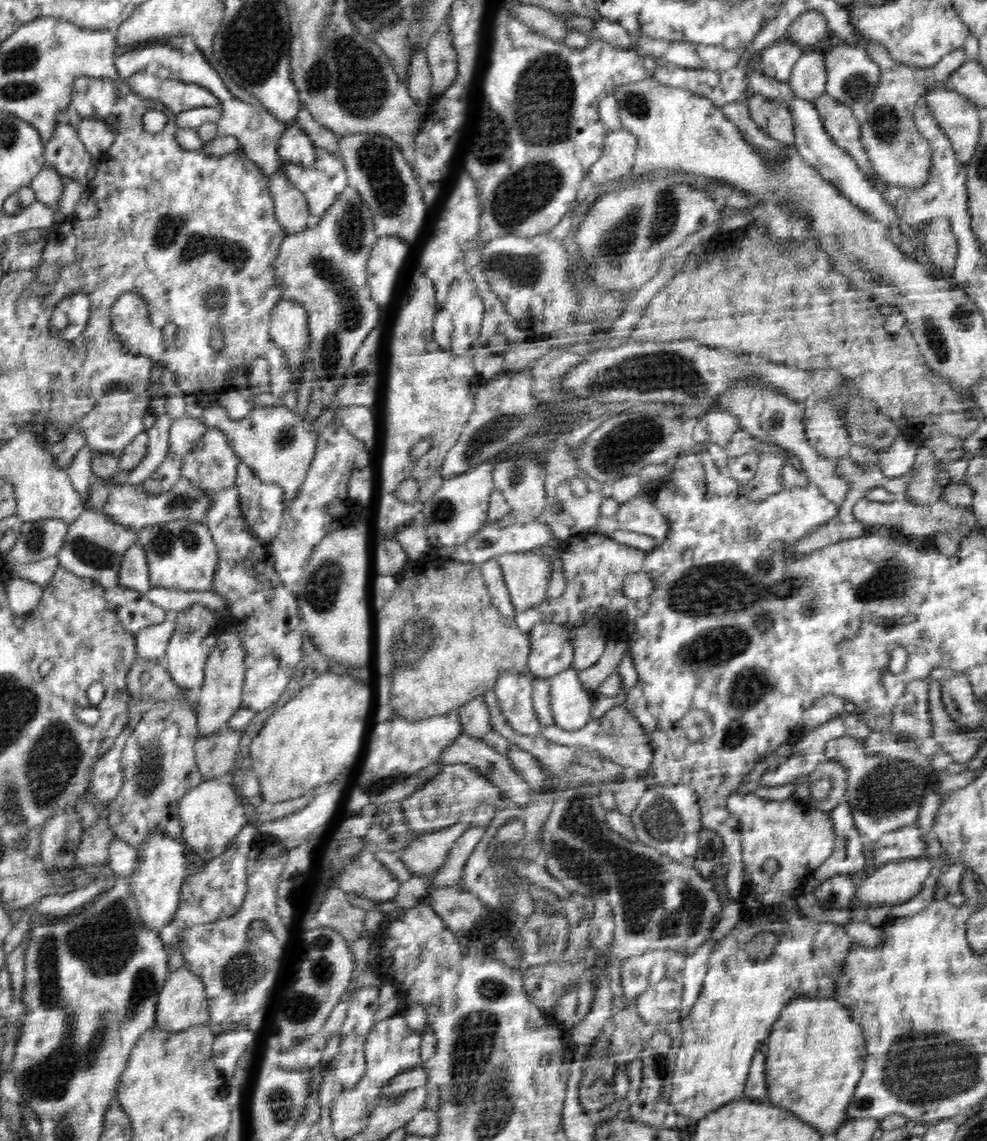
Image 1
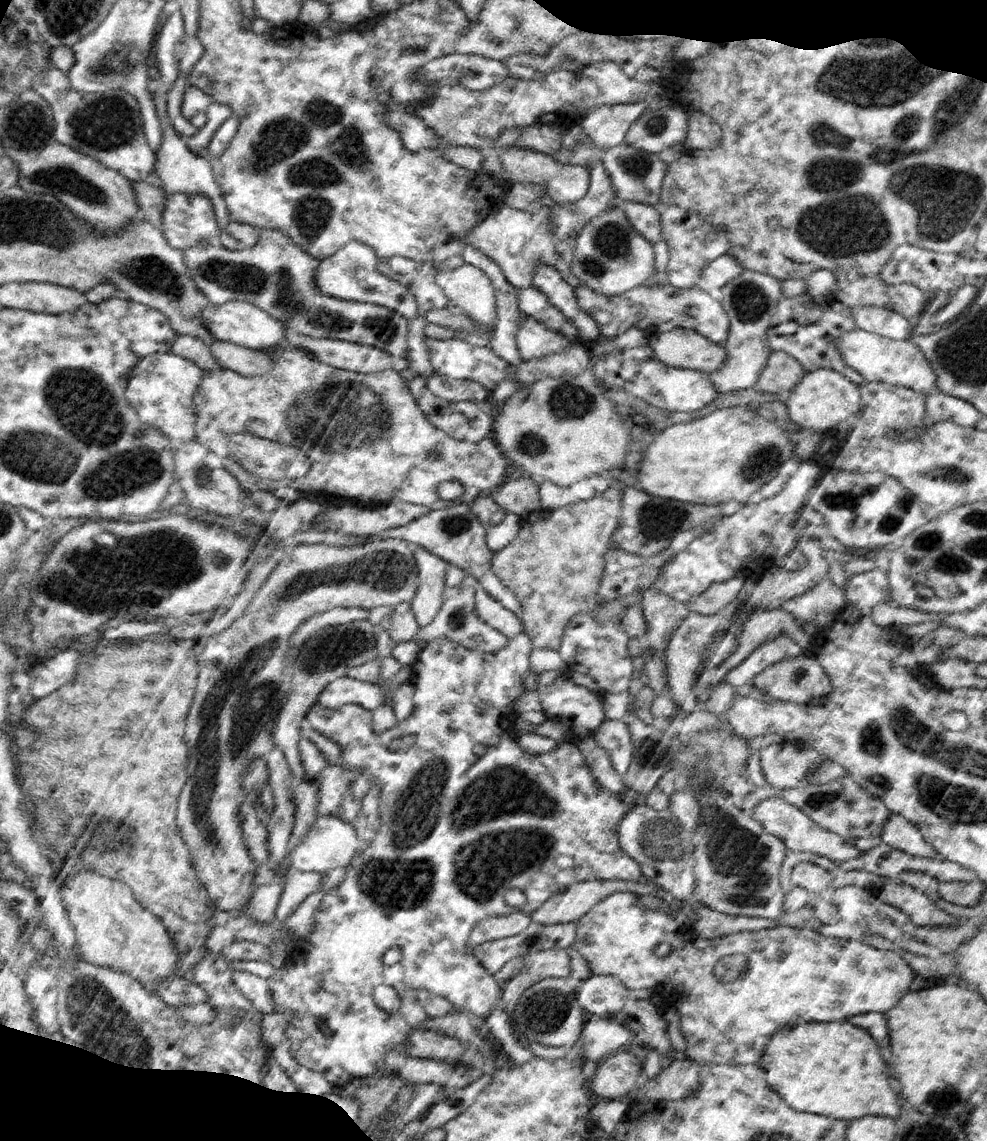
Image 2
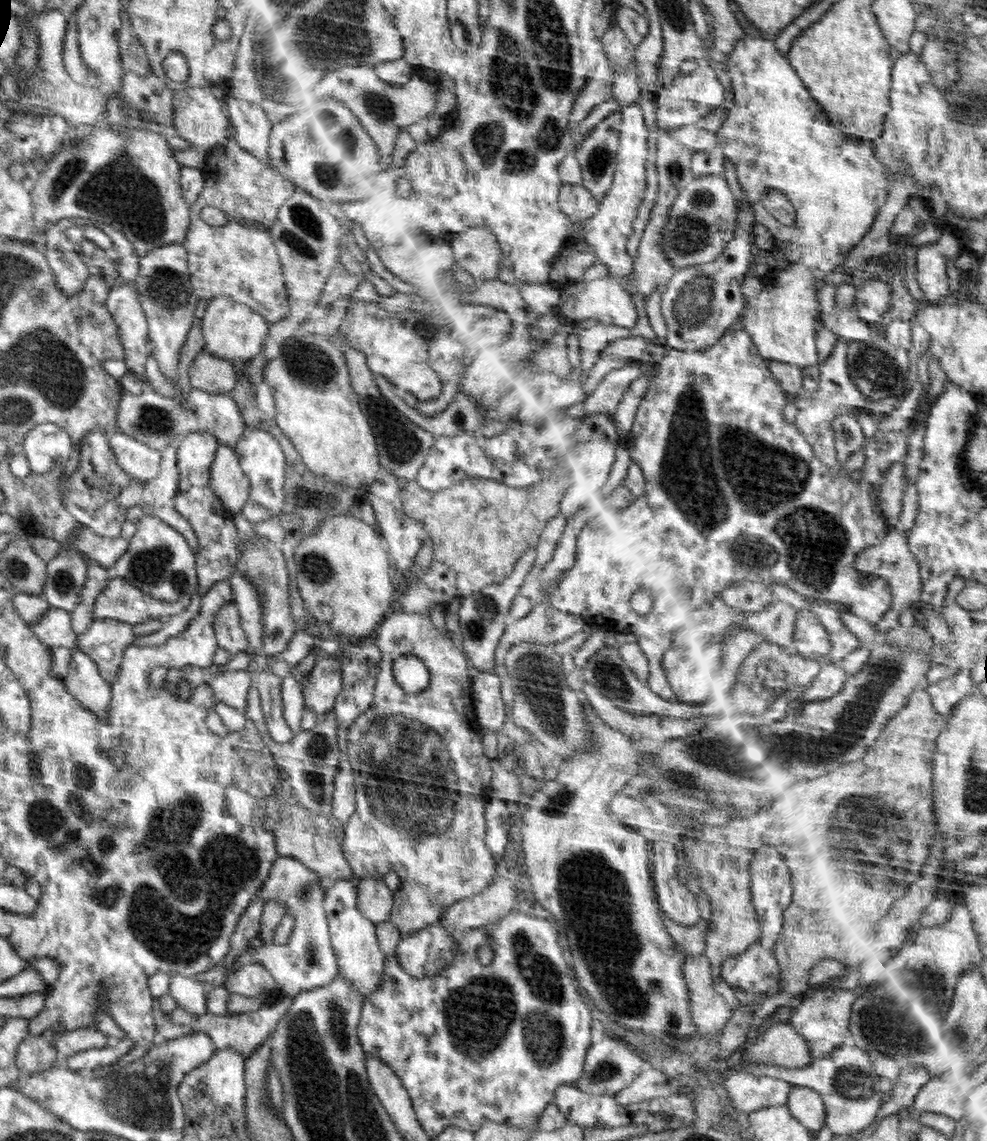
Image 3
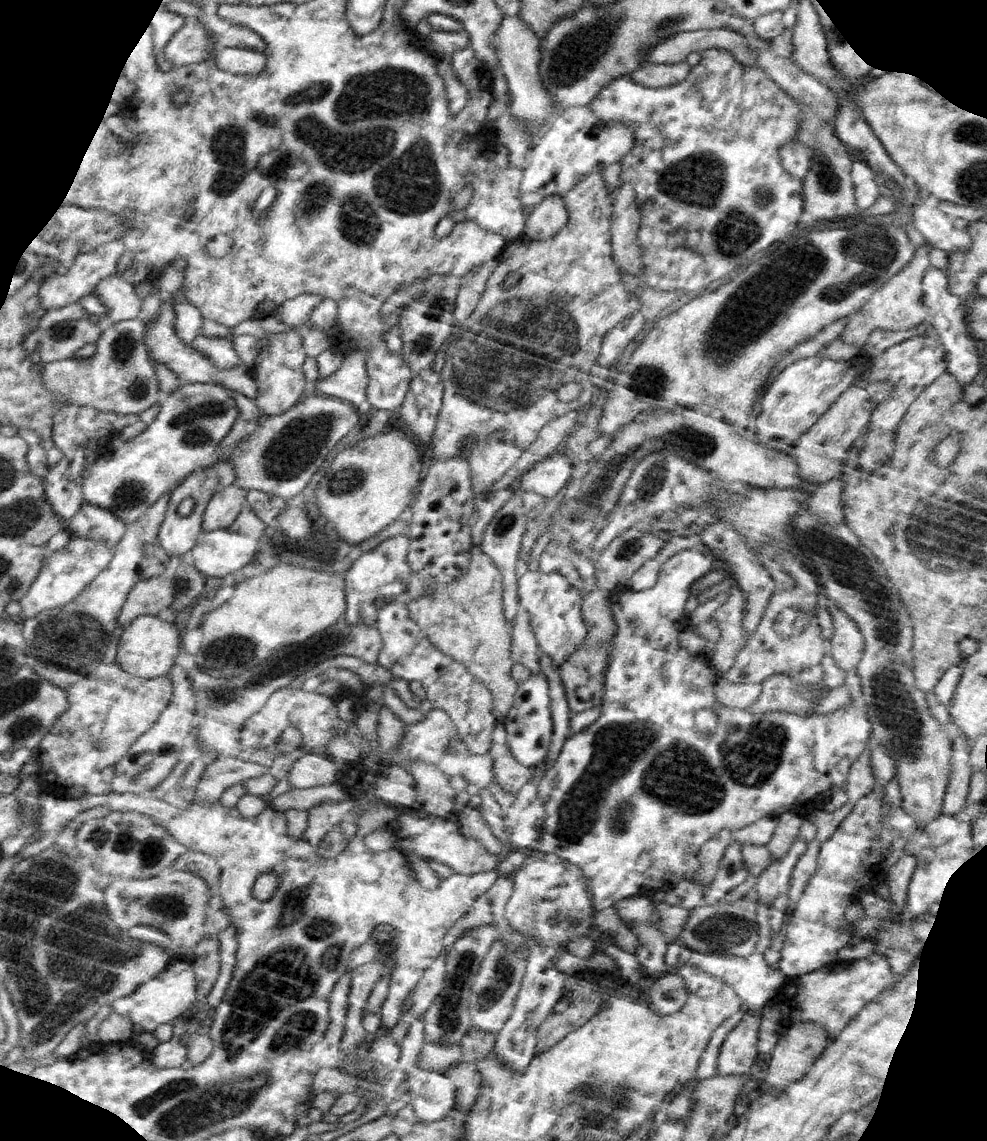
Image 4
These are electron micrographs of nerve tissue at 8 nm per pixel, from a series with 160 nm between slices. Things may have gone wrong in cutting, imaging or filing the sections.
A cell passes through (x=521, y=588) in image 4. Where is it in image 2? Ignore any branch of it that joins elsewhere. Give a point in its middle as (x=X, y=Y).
(x=469, y=813)

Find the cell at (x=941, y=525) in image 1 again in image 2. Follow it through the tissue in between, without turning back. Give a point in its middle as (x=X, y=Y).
(x=299, y=885)

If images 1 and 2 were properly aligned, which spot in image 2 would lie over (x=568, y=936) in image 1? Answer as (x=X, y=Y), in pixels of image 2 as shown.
(x=797, y=794)

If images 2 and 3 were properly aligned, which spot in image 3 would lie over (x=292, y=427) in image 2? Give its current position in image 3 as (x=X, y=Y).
(x=431, y=814)

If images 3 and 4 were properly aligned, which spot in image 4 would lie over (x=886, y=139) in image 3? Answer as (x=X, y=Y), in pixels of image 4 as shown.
(x=615, y=1140)

